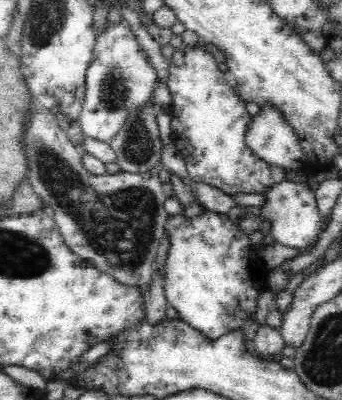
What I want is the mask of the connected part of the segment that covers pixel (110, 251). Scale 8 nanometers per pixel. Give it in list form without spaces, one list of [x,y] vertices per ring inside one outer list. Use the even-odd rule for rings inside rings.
[[[31,99],[31,103],[27,105],[21,145],[27,157],[29,183],[43,203],[53,208],[57,227],[71,252],[83,260],[89,260],[96,265],[96,269],[109,273],[121,284],[139,286],[144,295],[151,283],[157,249],[163,234],[166,233],[165,225],[170,217],[163,208],[167,195],[163,192],[158,176],[161,169],[165,168],[161,160],[155,169],[143,174],[125,171],[115,174],[90,174],[82,164],[83,153],[71,143],[58,118],[50,109],[37,103],[34,99]]]

